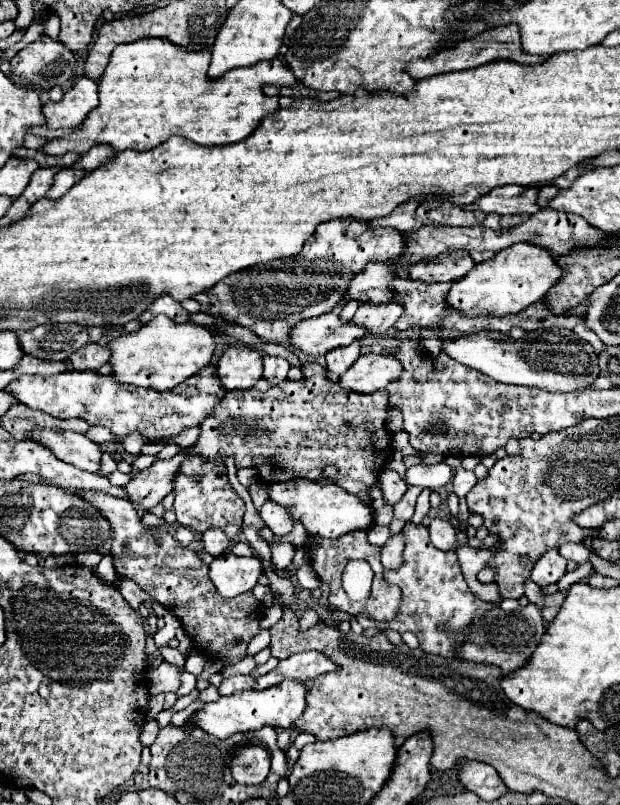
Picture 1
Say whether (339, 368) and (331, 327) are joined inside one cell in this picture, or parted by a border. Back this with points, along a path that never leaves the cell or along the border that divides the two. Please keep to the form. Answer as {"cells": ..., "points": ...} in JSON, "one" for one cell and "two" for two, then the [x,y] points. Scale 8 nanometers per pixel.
{"cells":"two","points":[[325,356],[328,352],[335,351],[336,348],[343,348],[344,346],[349,346],[350,344],[352,344],[352,342],[358,341]]}

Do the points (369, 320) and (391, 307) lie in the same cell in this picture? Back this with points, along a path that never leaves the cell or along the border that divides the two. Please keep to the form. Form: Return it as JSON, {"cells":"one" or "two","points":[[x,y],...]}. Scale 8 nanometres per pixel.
{"cells":"one","points":[[380,313]]}

